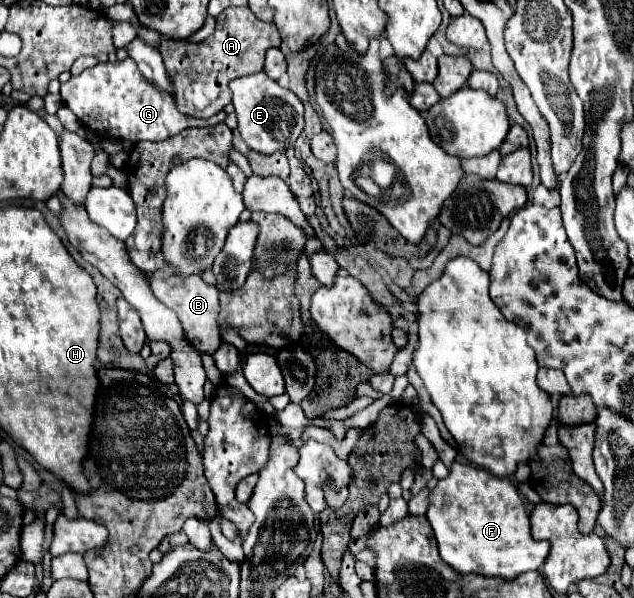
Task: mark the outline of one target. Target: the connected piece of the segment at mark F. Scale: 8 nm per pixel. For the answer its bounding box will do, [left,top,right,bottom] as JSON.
[427,462,549,580]

